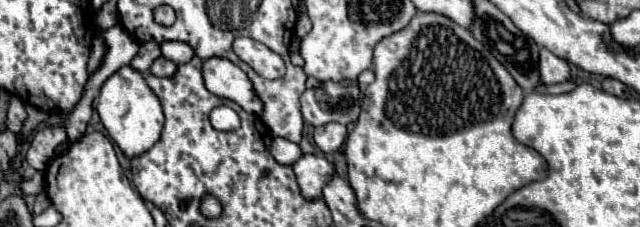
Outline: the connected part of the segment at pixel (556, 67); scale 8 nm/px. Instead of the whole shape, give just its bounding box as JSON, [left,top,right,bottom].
[539,48,571,84]

